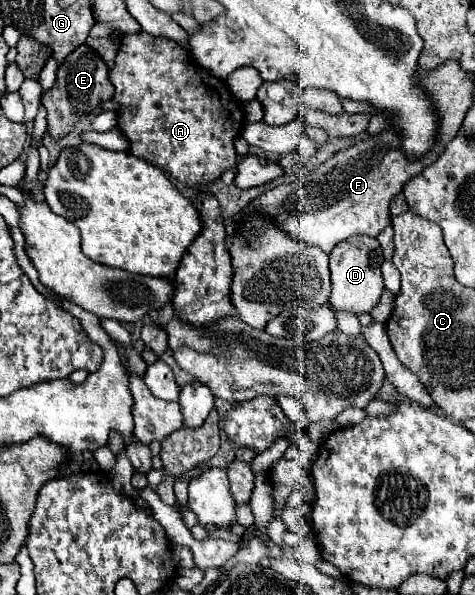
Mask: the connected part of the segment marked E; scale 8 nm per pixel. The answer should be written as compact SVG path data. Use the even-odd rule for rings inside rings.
M88 44L78 46L70 56L66 56L64 64L58 68L58 78L54 86L44 92L42 104L48 110L48 132L52 134L54 140L64 138L68 132L74 130L74 124L94 112L102 100L110 100L112 96L112 84L108 80L108 66L104 64L102 56L92 50Z

